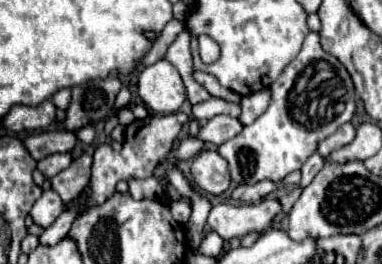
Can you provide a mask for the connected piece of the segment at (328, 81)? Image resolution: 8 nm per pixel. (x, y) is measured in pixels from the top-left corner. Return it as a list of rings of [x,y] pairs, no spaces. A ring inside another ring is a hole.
[[[313,31],[305,37],[299,55],[285,67],[285,71],[279,75],[279,79],[271,85],[271,91],[273,91],[273,97],[271,97],[269,109],[261,117],[257,117],[251,125],[245,125],[239,135],[235,135],[227,143],[219,145],[219,149],[217,149],[219,155],[227,159],[229,171],[231,171],[231,177],[235,183],[253,185],[263,179],[271,179],[275,183],[283,181],[285,175],[301,169],[301,165],[307,161],[307,157],[311,153],[315,153],[315,149],[317,149],[319,141],[323,141],[323,137],[329,137],[341,125],[349,123],[355,113],[355,87],[353,87],[349,71],[341,65],[341,61],[337,57],[323,51],[323,47],[319,43],[319,33],[313,33]]]

